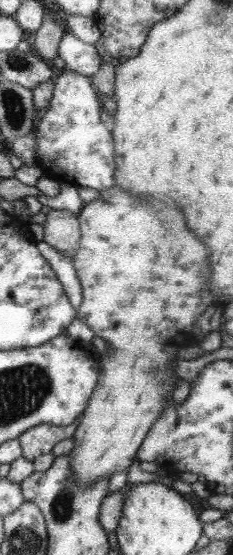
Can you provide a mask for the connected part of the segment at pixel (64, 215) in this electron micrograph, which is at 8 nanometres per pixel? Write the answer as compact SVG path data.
M51 210L44 224L44 241L69 259L81 239L78 216L67 210Z

